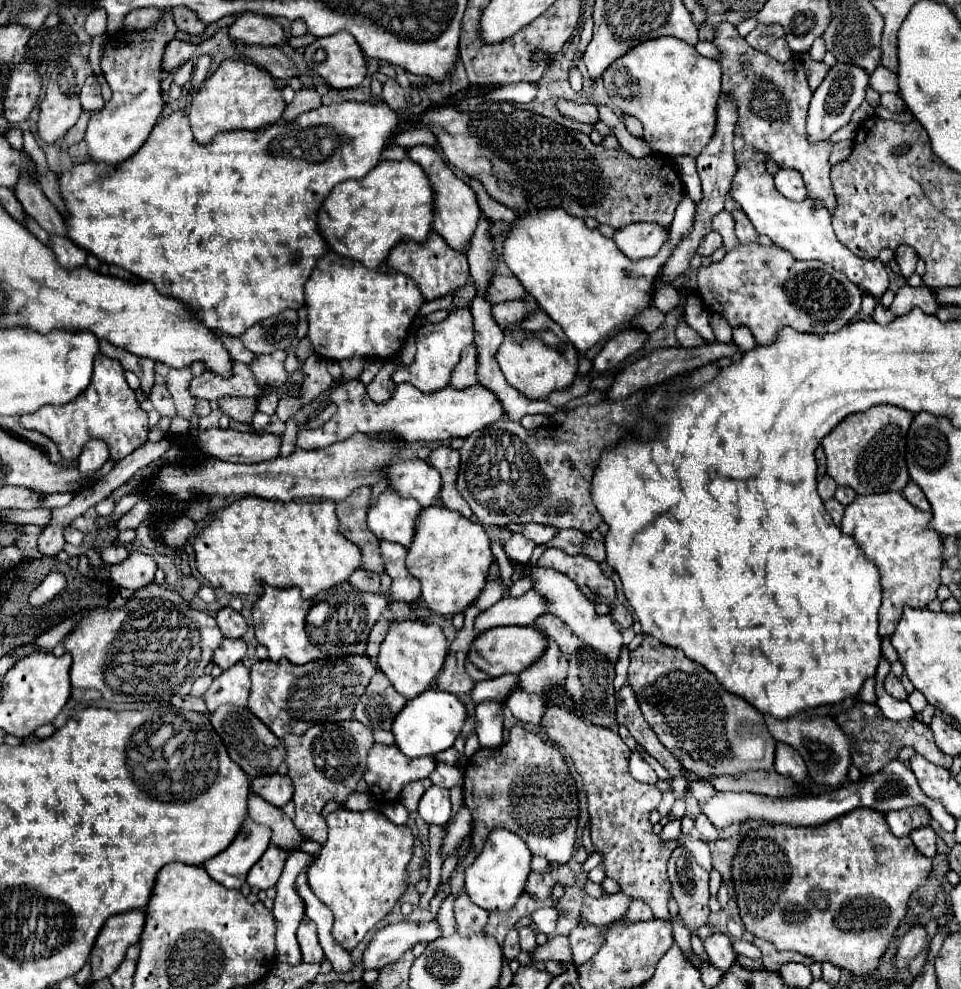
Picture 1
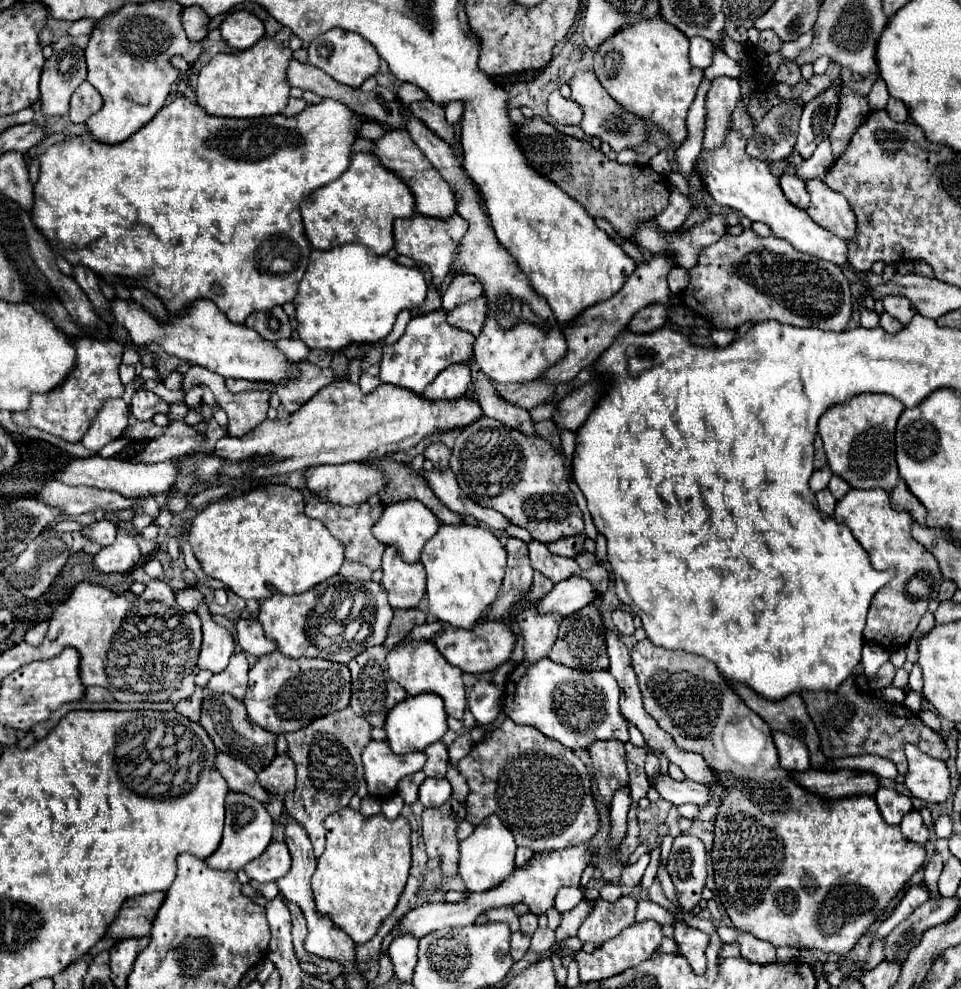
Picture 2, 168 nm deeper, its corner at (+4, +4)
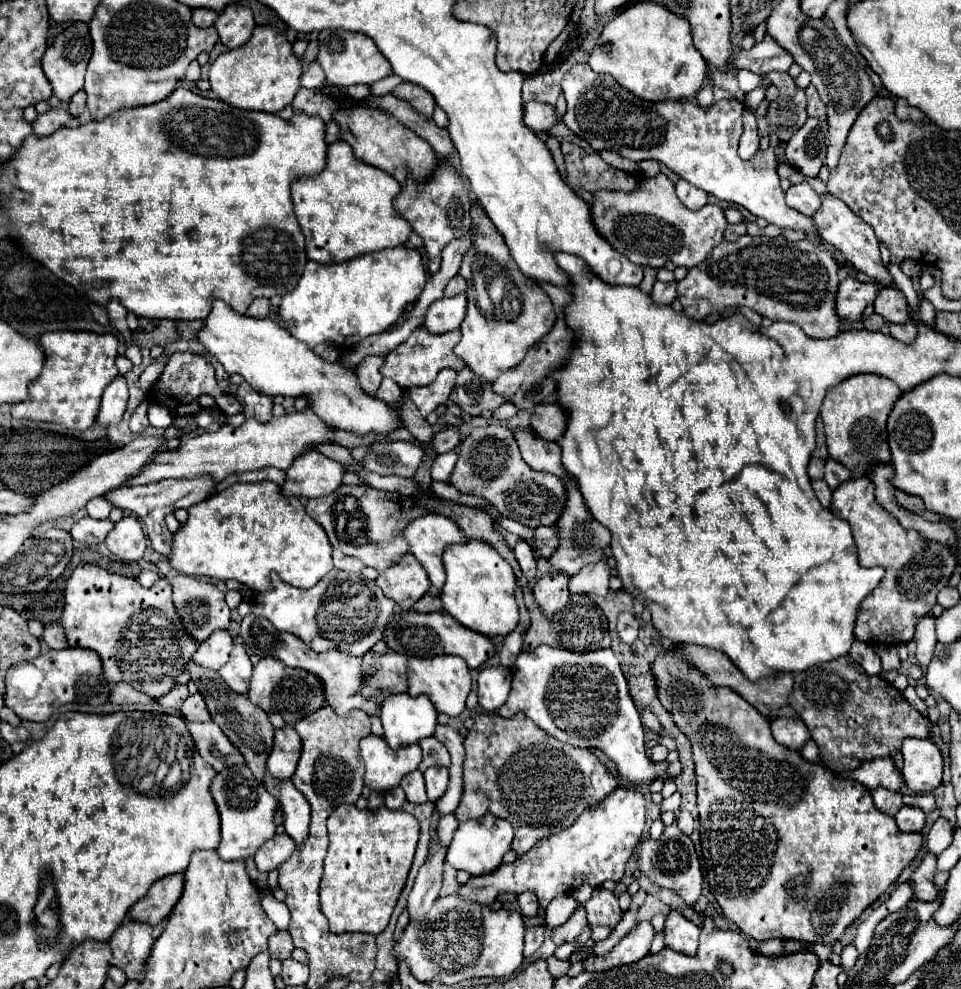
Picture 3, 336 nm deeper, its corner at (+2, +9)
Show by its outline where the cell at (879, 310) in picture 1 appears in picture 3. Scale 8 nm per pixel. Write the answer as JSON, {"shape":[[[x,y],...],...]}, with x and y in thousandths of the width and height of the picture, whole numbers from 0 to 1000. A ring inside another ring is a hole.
{"shape":[[[948,325],[940,327],[940,329],[927,327],[925,333],[927,333],[927,341],[931,341],[933,345],[940,345],[940,347],[950,347],[950,343],[954,339],[954,331]]]}

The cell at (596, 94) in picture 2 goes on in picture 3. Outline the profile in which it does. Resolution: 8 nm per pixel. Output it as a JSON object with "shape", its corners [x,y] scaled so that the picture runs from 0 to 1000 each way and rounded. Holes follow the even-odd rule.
{"shape":[[[611,64],[596,66],[588,76],[584,84],[584,94],[590,104],[590,112],[586,116],[586,124],[605,141],[609,141],[619,153],[640,153],[646,159],[659,161],[659,163],[671,163],[682,161],[690,167],[694,167],[700,175],[704,175],[709,181],[717,183],[719,187],[736,193],[738,197],[746,199],[748,203],[757,203],[769,209],[775,209],[786,219],[794,219],[798,225],[804,225],[813,232],[825,232],[836,234],[844,242],[850,240],[846,234],[844,219],[829,217],[823,209],[817,205],[817,195],[811,189],[811,177],[809,177],[809,163],[804,153],[790,153],[784,161],[773,163],[767,157],[767,147],[773,134],[773,106],[767,100],[752,100],[748,104],[742,104],[740,108],[727,108],[719,102],[707,102],[696,100],[688,104],[677,104],[671,100],[661,98],[659,94],[650,92],[640,80],[634,76],[619,74]]]}

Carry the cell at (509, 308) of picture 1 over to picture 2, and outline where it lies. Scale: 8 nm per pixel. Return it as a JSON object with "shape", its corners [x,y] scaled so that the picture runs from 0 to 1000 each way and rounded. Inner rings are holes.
{"shape":[[[501,299],[496,303],[480,307],[478,311],[465,315],[465,324],[469,324],[476,332],[482,332],[482,334],[498,340],[505,324],[507,324],[507,301]]]}

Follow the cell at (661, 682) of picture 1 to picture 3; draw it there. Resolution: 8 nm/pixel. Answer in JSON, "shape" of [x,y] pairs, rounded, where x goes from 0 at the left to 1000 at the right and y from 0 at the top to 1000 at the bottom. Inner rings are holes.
{"shape":[[[690,658],[684,662],[680,674],[677,674],[684,691],[686,691],[686,703],[690,715],[698,721],[704,735],[719,747],[721,753],[721,769],[723,769],[723,786],[725,786],[725,818],[727,818],[727,842],[729,842],[729,862],[734,869],[734,885],[738,891],[738,899],[744,905],[744,911],[748,913],[752,925],[769,937],[769,941],[781,949],[796,951],[796,949],[827,949],[836,953],[858,953],[865,956],[873,949],[873,945],[879,941],[881,935],[886,935],[915,905],[923,901],[925,895],[931,893],[931,889],[938,885],[942,877],[950,873],[958,858],[958,842],[944,842],[938,840],[929,826],[913,820],[906,812],[906,802],[900,794],[888,790],[888,788],[875,788],[871,782],[863,780],[861,776],[852,771],[842,771],[834,761],[827,757],[811,753],[800,737],[800,729],[781,715],[771,703],[765,699],[759,699],[754,695],[742,695],[727,678],[721,678],[715,670],[707,670],[707,664],[700,658]]]}

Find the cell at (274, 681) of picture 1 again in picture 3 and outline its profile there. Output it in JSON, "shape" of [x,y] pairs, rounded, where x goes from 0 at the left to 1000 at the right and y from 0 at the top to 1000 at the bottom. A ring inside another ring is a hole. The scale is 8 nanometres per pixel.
{"shape":[[[276,664],[265,672],[261,685],[261,697],[257,705],[265,713],[270,713],[276,721],[290,721],[297,727],[297,731],[303,733],[307,733],[317,723],[324,723],[324,719],[330,719],[332,715],[338,713],[338,705],[334,703],[334,691],[330,691],[326,683],[322,683],[319,678],[297,674],[290,666],[282,666],[282,664]]]}

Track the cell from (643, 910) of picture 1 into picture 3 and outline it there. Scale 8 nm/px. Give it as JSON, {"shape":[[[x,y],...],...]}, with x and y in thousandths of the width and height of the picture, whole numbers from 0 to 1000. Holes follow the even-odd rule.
{"shape":[[[621,897],[617,901],[617,907],[607,917],[611,923],[613,937],[621,937],[621,935],[640,937],[648,927],[648,921],[644,919],[644,911],[642,911],[640,903],[632,901],[627,897]]]}

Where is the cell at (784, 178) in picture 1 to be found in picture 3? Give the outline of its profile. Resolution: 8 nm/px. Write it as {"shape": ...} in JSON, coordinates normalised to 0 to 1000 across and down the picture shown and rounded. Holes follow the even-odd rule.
{"shape":[[[838,183],[831,185],[831,187],[823,187],[819,197],[817,197],[817,203],[819,203],[821,209],[825,209],[827,213],[831,213],[831,215],[836,215],[840,219],[844,219],[854,209],[852,197]]]}

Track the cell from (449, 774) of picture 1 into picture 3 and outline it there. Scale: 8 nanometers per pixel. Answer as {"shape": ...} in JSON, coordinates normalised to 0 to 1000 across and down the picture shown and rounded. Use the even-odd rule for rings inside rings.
{"shape":[[[451,745],[438,747],[436,749],[436,755],[440,757],[440,769],[436,774],[438,780],[442,780],[444,776],[451,776],[451,774],[461,774],[461,776],[467,776],[469,774],[467,759],[455,747],[451,747]]]}

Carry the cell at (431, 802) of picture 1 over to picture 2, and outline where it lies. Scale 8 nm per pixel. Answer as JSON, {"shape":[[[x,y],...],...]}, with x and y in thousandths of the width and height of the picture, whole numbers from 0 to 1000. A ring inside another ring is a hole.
{"shape":[[[442,787],[436,797],[436,811],[442,817],[457,817],[469,805],[469,795],[463,787]]]}

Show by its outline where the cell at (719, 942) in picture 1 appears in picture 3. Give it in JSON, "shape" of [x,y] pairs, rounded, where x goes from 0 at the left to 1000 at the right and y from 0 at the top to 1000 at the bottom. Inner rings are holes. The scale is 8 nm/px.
{"shape":[[[698,921],[690,939],[692,958],[698,958],[713,966],[723,966],[727,956],[727,941],[729,939],[721,931],[713,929],[707,921]]]}

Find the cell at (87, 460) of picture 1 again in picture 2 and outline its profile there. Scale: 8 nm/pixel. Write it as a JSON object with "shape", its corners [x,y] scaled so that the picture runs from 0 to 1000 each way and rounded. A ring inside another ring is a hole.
{"shape":[[[126,402],[111,404],[111,408],[107,408],[107,413],[103,415],[103,421],[97,425],[95,433],[86,441],[84,449],[93,457],[103,457],[107,451],[128,439],[128,435],[132,433],[132,421],[134,411]]]}

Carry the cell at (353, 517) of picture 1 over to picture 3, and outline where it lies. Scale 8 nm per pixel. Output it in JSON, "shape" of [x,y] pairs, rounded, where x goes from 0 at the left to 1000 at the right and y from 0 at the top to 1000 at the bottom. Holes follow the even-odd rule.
{"shape":[[[355,490],[344,501],[322,505],[319,519],[338,535],[347,553],[355,555],[359,561],[371,563],[378,571],[399,577],[426,559],[426,549],[419,543],[419,535],[430,525],[455,517],[413,498],[392,496],[382,490]]]}

